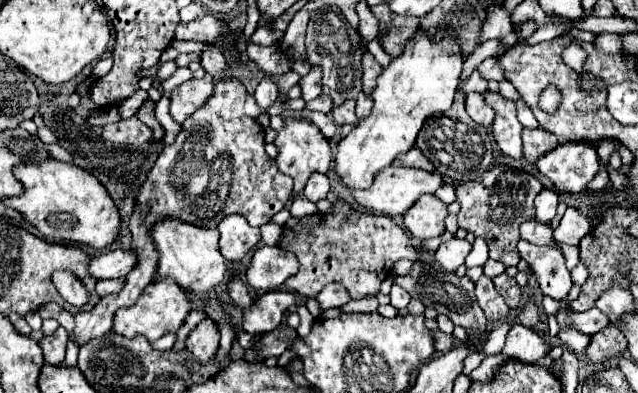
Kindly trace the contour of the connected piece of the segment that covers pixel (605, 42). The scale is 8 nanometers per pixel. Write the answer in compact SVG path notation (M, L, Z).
M602 33L594 45L596 45L596 49L600 49L604 53L620 53L622 51L622 35Z

